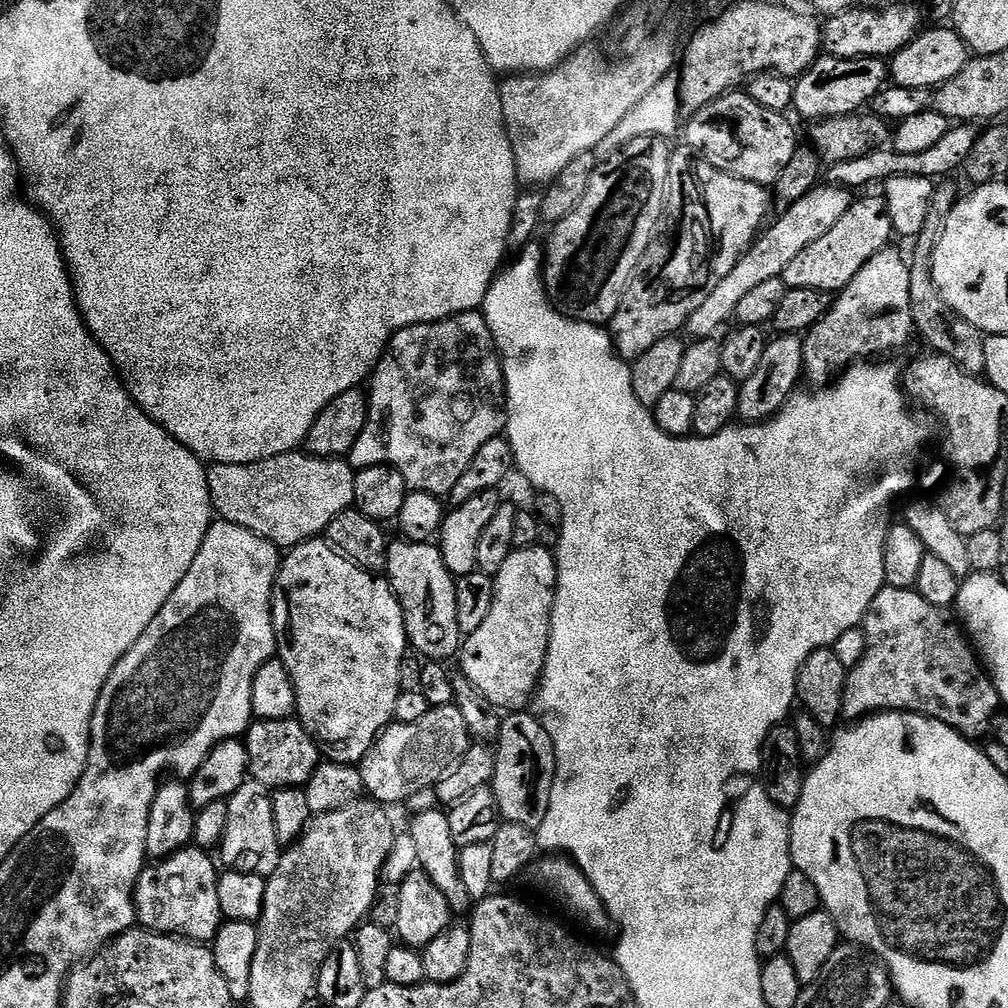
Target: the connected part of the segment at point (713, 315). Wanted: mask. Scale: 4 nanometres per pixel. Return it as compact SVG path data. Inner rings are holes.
M817 186L802 198L798 198L792 206L783 209L779 213L781 216L777 218L776 225L773 228L765 227L759 233L758 239L741 256L740 261L734 266L734 270L730 270L730 274L726 274L726 278L722 278L722 282L718 282L714 294L710 294L710 298L706 298L706 302L702 302L702 306L698 306L698 310L694 310L694 314L690 314L686 325L689 337L715 337L716 331L728 319L731 321L735 317L738 302L742 302L745 294L754 290L761 282L770 282L770 278L775 276L783 277L786 266L790 266L790 262L794 262L794 258L798 258L798 254L802 254L802 250L806 250L806 246L810 246L810 242L818 242L818 238L822 238L822 234L828 233L841 220L842 214L846 214L846 210L850 210L853 199L853 193L849 189Z

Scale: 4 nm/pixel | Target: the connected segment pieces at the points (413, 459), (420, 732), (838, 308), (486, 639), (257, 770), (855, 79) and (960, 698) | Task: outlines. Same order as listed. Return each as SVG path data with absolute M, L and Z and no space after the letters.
M479 311L463 312L445 320L435 320L433 324L411 324L394 333L372 371L371 384L372 389L366 392L366 426L346 459L356 470L389 464L400 471L413 492L447 497L458 478L466 474L466 466L474 462L474 454L505 431L504 365L500 362L488 323Z
M450 703L444 708L429 708L426 718L418 718L418 722L409 724L393 722L377 736L372 748L358 765L360 776L364 780L364 792L385 806L393 806L392 804L398 803L399 800L400 803L406 802L410 794L418 794L418 790L426 790L443 780L460 763L468 747L470 733L466 726L466 718L462 718L462 710L458 710L455 703Z
M892 251L875 252L833 299L832 308L824 315L824 319L809 328L803 337L804 376L812 379L813 385L827 385L849 366L869 358L883 357L880 356L883 352L902 347L914 336L910 310L912 270L905 257L903 260Z
M517 548L496 572L490 614L463 641L458 661L464 667L463 676L498 710L529 707L544 673L555 597L556 558L547 548Z
M299 719L256 720L243 737L251 779L269 790L307 785L322 763L322 752Z
M821 55L792 86L792 108L808 122L830 116L851 116L859 113L870 100L881 92L890 76L890 68L879 56L863 56L840 60L836 56Z
M883 587L874 598L874 602L870 602L868 613L864 616L862 625L866 634L866 654L862 658L862 662L858 662L858 666L854 666L848 672L848 681L844 683L844 693L842 694L842 710L841 717L848 722L859 722L866 716L879 714L881 712L916 712L920 716L929 716L932 720L942 722L946 726L950 726L962 736L969 738L977 738L976 736L984 736L988 732L988 727L992 724L992 719L996 716L996 711L1002 708L1000 695L994 686L991 676L988 675L975 647L970 643L963 627L954 619L953 613L947 608L939 608L938 606L930 606L930 602L926 602L926 598L922 598L911 588L890 588Z

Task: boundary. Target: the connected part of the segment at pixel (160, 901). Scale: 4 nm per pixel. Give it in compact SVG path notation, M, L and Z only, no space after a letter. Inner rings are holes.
M189 846L155 866L145 867L136 883L136 919L141 929L185 940L215 940L222 917L218 906L218 864L203 848Z

